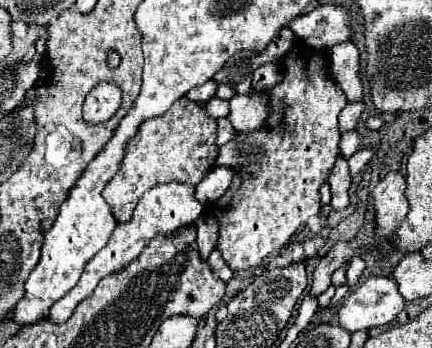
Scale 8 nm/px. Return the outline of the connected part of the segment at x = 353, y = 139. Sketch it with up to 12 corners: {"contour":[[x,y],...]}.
{"contour":[[357,132],[343,134],[339,148],[351,158],[363,144]]}

